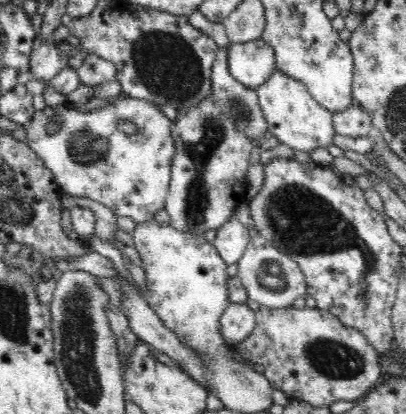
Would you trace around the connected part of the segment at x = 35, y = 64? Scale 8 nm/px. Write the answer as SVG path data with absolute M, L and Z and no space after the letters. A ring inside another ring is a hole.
M47 41L43 44L37 44L30 59L31 75L49 80L59 69L68 65L68 58L69 55L61 48L60 43Z

